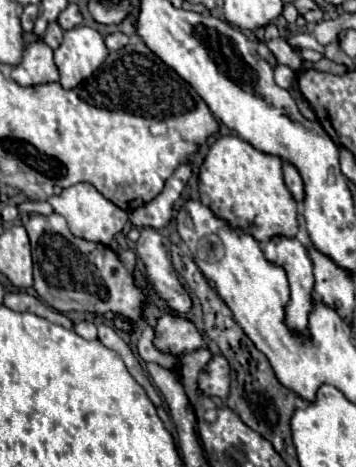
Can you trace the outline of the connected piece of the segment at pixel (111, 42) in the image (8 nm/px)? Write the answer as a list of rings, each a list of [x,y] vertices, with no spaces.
[[[115,32],[115,34],[105,36],[105,44],[109,46],[109,50],[119,50],[119,48],[123,48],[127,42],[129,42],[129,38],[127,38],[125,34],[121,34],[121,32]]]

